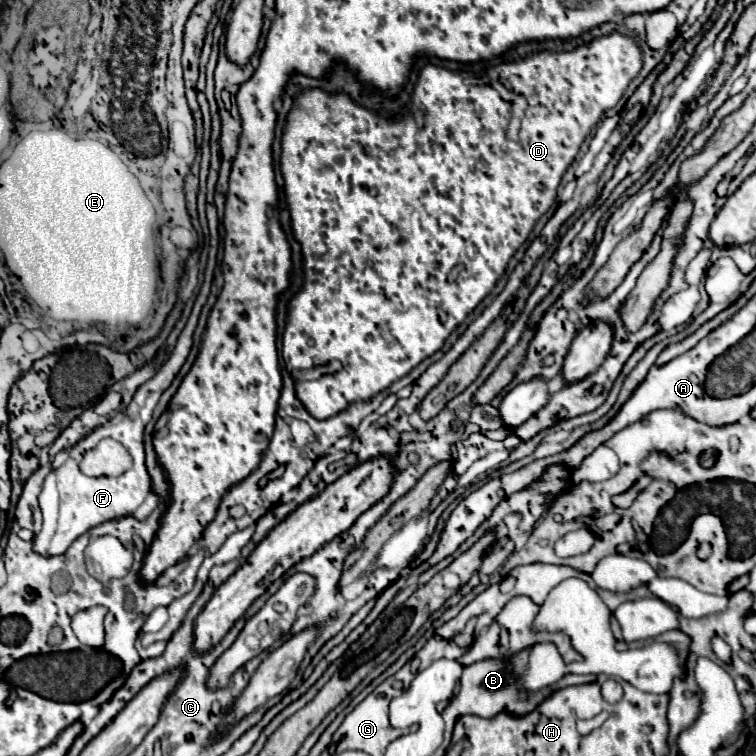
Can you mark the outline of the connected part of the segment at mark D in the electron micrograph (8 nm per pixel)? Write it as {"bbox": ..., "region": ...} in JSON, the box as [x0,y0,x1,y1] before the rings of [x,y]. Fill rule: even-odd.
{"bbox":[280,32,642,420],"region":[[[618,32],[596,38],[590,46],[580,46],[572,52],[562,52],[562,54],[540,52],[520,62],[500,64],[492,68],[492,70],[498,70],[498,76],[504,76],[506,88],[524,96],[530,104],[530,108],[526,110],[526,116],[522,118],[518,140],[506,138],[508,116],[510,116],[508,102],[504,102],[492,86],[488,84],[466,86],[462,72],[450,72],[432,64],[424,66],[424,70],[420,72],[420,78],[412,94],[414,96],[412,108],[400,122],[384,120],[376,116],[374,112],[356,106],[354,102],[350,102],[346,94],[330,96],[322,90],[306,90],[298,94],[296,106],[288,114],[288,122],[282,134],[280,170],[286,182],[284,194],[286,194],[286,202],[288,202],[290,216],[292,216],[294,236],[302,244],[302,252],[304,252],[304,276],[306,278],[304,278],[304,288],[290,302],[288,324],[286,324],[284,338],[282,338],[282,358],[286,362],[286,368],[290,372],[296,372],[292,374],[296,380],[296,396],[302,400],[302,404],[314,418],[318,420],[330,418],[352,402],[368,400],[376,396],[378,392],[388,388],[392,382],[406,376],[424,358],[432,356],[436,350],[442,348],[450,332],[492,292],[498,278],[504,274],[508,260],[526,242],[536,220],[554,204],[556,188],[562,180],[562,174],[576,158],[584,138],[590,134],[592,126],[600,120],[600,116],[606,110],[616,106],[626,86],[640,72],[640,68],[642,68],[642,52],[638,44],[632,38],[618,34]],[[392,138],[398,138],[398,142],[392,144]]]}

